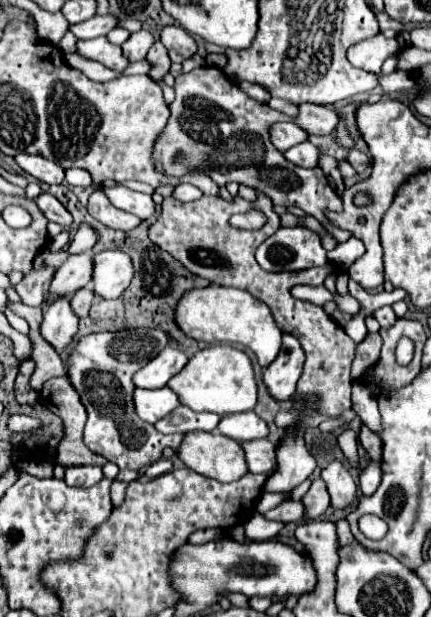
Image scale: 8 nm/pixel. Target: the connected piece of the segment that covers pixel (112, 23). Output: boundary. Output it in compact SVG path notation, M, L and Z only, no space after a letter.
M112 13L106 15L94 15L88 21L70 25L70 31L76 35L76 39L94 39L100 35L108 35L108 31L112 31L114 27L118 27L120 19Z

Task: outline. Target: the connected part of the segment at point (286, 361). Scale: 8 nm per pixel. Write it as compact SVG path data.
M294 335L282 337L278 357L264 369L262 381L276 401L288 401L296 393L296 381L302 375L304 351Z

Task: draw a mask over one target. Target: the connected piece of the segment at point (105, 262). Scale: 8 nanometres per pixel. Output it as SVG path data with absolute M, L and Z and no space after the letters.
M102 251L94 255L92 289L102 299L118 299L124 293L126 285L130 285L132 275L134 275L134 269L126 253Z

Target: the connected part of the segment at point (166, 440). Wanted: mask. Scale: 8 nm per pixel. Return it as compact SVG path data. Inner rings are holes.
M122 329L114 333L104 331L84 335L70 353L68 375L88 411L84 443L88 449L116 463L120 469L146 469L162 457L164 447L176 449L182 441L182 435L162 435L154 429L154 425L138 421L132 407L134 371L150 363L166 345L168 335L158 329Z

